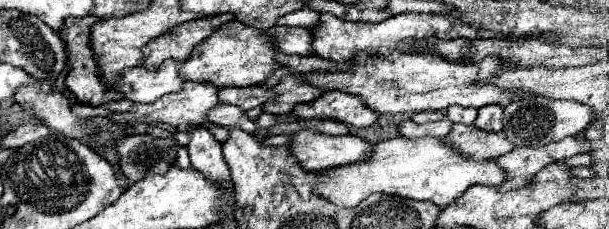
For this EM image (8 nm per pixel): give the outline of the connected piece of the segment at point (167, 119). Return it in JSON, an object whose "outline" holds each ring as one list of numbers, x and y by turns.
{"outline":[[187,81,187,85,183,85,183,93,171,93,167,97,161,97,159,101,147,103,147,105,133,105,131,111,127,113,115,113,111,117,111,121,115,123,149,123,149,121,157,121,157,123,167,123,167,125,181,125,181,123,197,123,203,125,207,123,207,115,211,109,215,109,219,105,219,97,217,97,217,87,213,83,197,83,197,81]]}

